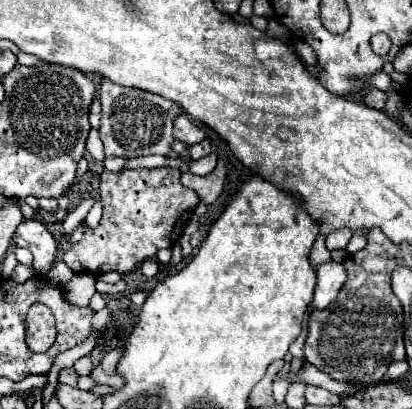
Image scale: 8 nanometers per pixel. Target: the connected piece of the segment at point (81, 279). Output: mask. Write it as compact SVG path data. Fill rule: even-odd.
M87 273L73 275L73 279L65 285L65 293L73 303L87 307L91 297L95 295L95 275L87 275Z

